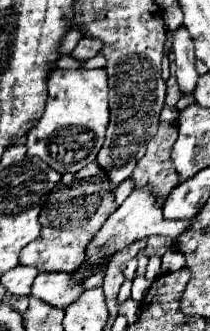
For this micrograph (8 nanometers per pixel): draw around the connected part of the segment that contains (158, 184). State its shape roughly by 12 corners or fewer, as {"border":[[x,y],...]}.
{"border":[[159,123],[131,179],[159,201],[177,187],[175,123]]}

